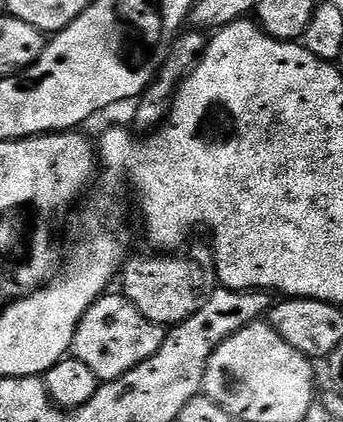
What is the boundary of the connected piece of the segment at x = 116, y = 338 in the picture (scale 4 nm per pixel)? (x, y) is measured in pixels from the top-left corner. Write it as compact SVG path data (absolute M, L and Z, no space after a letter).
M107 292L90 305L88 312L84 312L74 333L70 354L80 360L80 364L88 364L99 383L115 382L160 352L165 339L166 330L143 316L136 304L123 298L121 293Z

